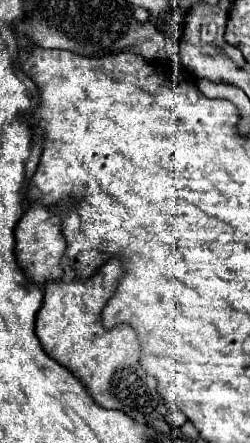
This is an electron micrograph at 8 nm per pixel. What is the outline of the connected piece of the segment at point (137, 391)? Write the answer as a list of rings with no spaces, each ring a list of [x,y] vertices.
[[[108,260],[92,278],[72,278],[70,282],[50,282],[44,286],[44,304],[36,316],[36,336],[46,354],[68,368],[102,408],[124,412],[136,422],[146,422],[160,402],[156,380],[138,362],[140,344],[130,326],[104,330],[102,308],[112,298],[124,268],[120,260]]]

